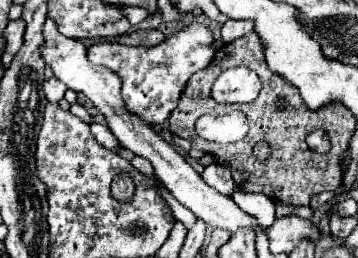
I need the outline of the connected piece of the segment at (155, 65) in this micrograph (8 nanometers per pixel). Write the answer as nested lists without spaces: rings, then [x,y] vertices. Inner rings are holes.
[[[188,22],[164,42],[152,48],[144,46],[122,46],[122,44],[94,44],[88,48],[88,60],[98,66],[106,66],[116,72],[122,80],[122,100],[126,110],[136,114],[146,124],[162,124],[176,108],[182,90],[186,88],[190,76],[200,68],[206,68],[216,56],[214,34],[208,26],[200,22]]]

